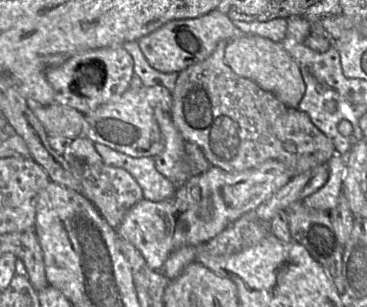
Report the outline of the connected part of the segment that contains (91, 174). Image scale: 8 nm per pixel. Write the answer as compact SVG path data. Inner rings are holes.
M103 163L80 164L79 167L83 195L114 228L120 225L131 207L144 199L139 184L123 168Z

